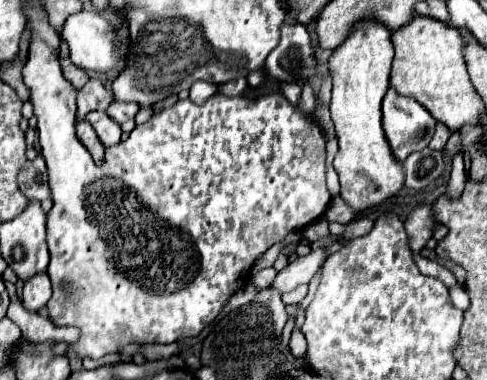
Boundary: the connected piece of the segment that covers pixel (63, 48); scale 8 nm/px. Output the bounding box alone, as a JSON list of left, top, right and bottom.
[60,41,90,89]

